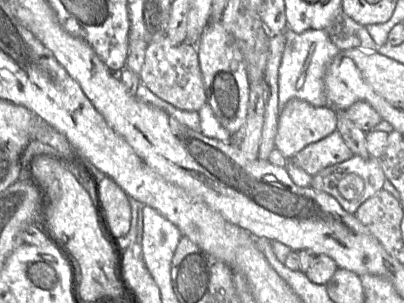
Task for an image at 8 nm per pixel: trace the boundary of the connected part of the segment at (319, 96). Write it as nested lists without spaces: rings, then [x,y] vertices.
[[[287,27],[284,34],[286,43],[279,67],[279,113],[293,98],[316,107],[329,106],[324,91],[324,76],[340,49],[332,43],[325,30],[311,29],[298,34]]]

